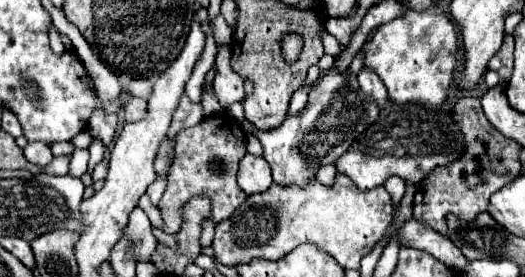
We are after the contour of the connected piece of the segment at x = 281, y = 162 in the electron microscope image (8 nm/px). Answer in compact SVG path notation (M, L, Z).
M334 67L320 79L308 93L308 105L294 117L286 117L284 125L272 131L257 129L252 123L244 119L241 126L247 134L253 134L260 139L264 147L264 159L272 167L274 183L290 185L298 183L304 185L308 179L314 179L318 167L336 163L342 153L350 149L354 139L366 131L380 115L378 103L364 95L358 77L346 69L338 73Z

